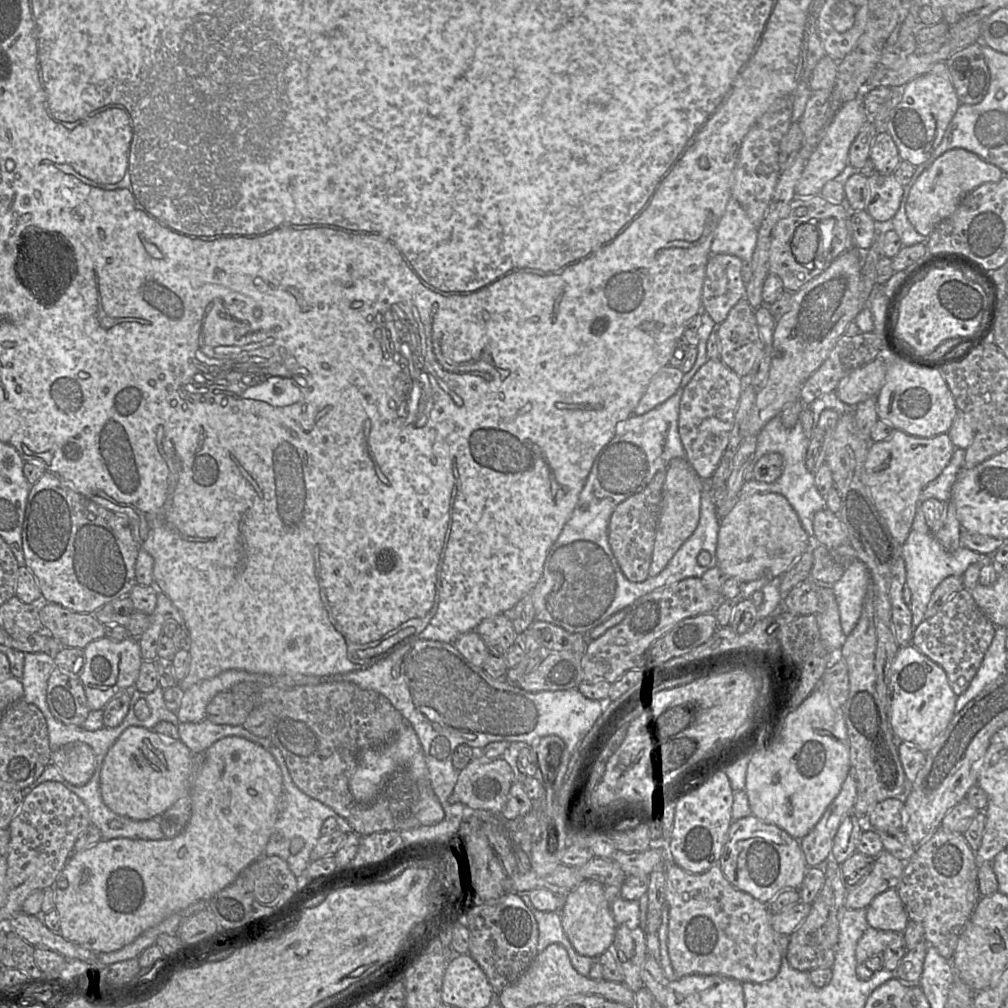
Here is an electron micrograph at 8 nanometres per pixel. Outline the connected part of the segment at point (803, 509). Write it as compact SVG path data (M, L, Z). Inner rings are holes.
M779 416L772 418L756 436L756 448L752 464L755 464L767 453L779 453L783 457L783 473L772 483L756 480L746 481L741 489L739 498L759 492L774 492L783 495L796 511L802 527L813 540L813 544L818 544L817 540L814 540L813 516L817 511L827 508L827 502L815 485L814 473L806 467L805 462L809 442L810 437L803 432L800 422L797 422L792 429L788 429L783 425Z

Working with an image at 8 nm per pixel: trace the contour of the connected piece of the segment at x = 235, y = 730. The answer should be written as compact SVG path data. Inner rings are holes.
M207 718L199 723L179 723L179 739L194 755L202 755L216 741L227 736L238 736L254 742L264 749L272 746L269 738L258 737L247 731L242 725L214 724Z

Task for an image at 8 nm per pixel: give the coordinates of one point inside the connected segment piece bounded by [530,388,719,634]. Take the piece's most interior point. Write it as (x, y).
(582, 586)

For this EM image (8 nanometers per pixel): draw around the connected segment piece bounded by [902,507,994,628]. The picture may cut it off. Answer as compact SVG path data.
M918 507L911 532L902 544L902 554L906 569L906 586L911 591L909 604L913 615L913 626L918 626L925 619L927 604L935 588L950 576L962 576L965 570L977 562L994 561L991 555L984 555L968 548L960 547L953 552L946 551L930 530L923 511Z

